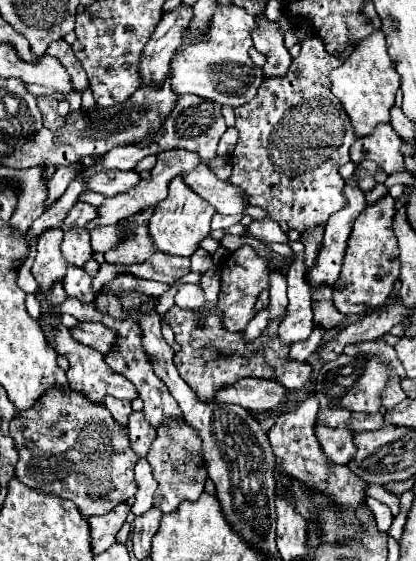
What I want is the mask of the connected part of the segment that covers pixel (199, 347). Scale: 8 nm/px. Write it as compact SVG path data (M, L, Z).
M173 306L165 314L167 322L175 332L175 342L181 346L175 354L175 364L179 374L185 378L187 384L195 384L199 398L203 402L215 402L215 396L221 388L231 386L233 382L259 376L259 378L275 378L287 389L300 390L309 382L313 366L307 362L289 360L289 344L283 344L279 338L279 324L283 322L285 314L273 318L263 334L255 340L245 342L241 332L229 332L223 326L223 314L215 308L209 310L189 310Z

